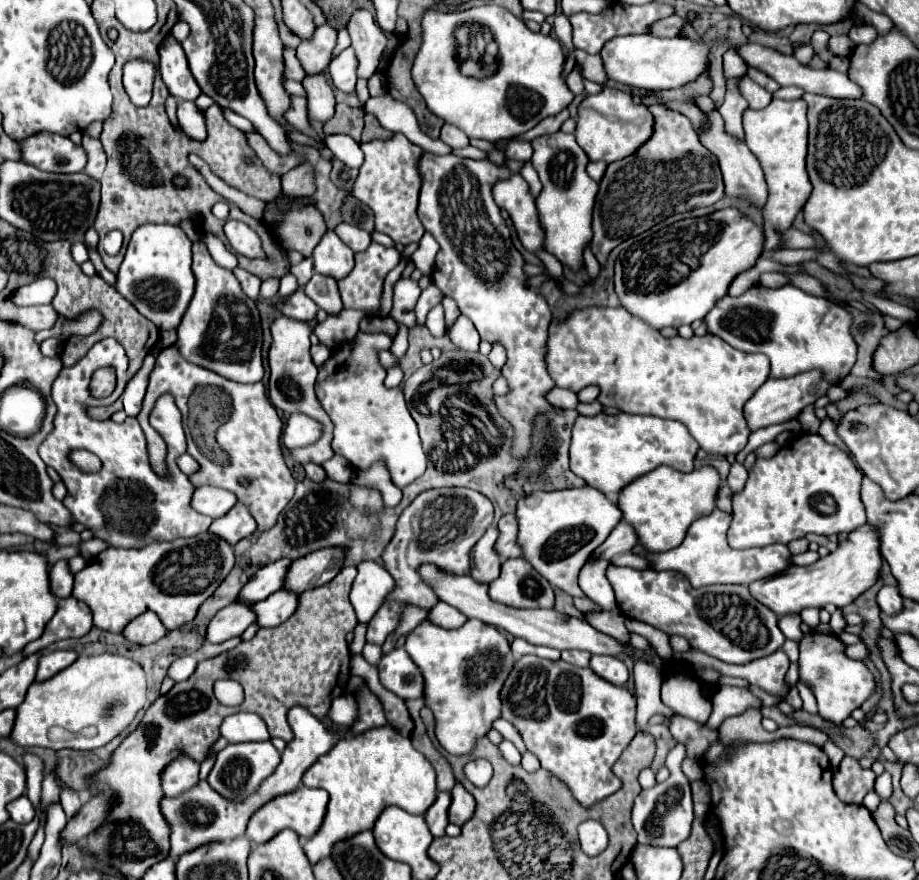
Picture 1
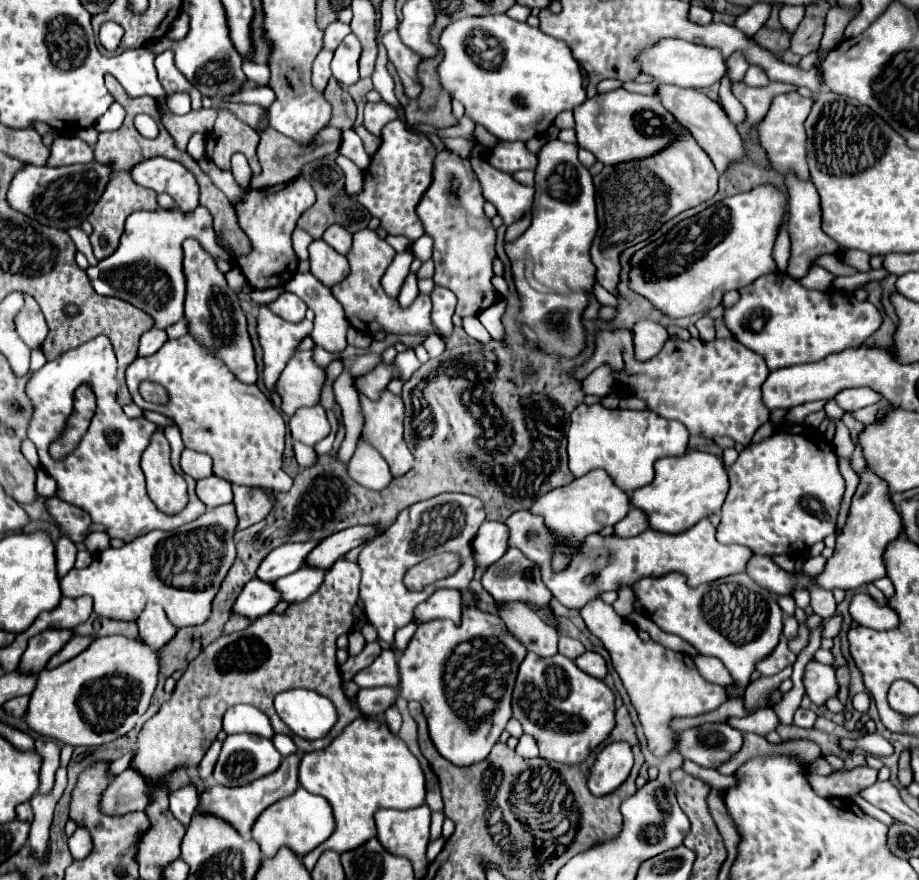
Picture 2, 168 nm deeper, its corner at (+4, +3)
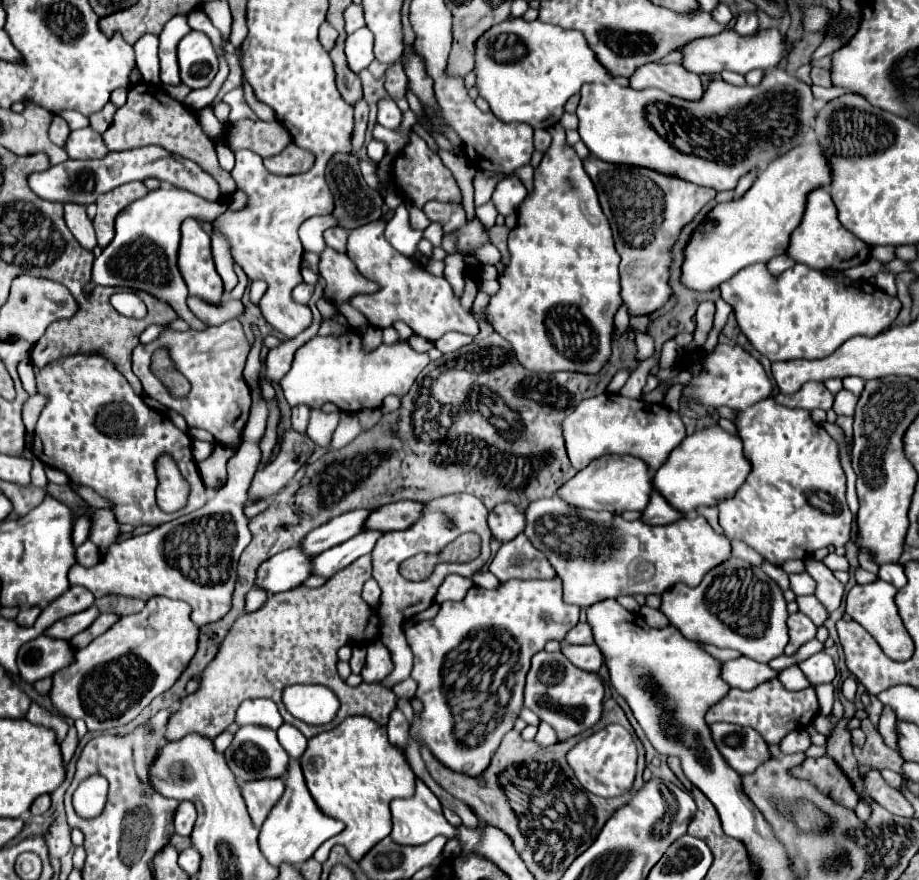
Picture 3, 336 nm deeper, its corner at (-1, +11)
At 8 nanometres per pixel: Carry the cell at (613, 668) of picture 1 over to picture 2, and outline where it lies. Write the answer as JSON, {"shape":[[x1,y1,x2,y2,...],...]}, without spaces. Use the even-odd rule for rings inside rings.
{"shape":[[586,651,586,653,582,653,580,657,576,657,574,659,574,663,584,671,584,673,588,673,588,675,592,675,592,677,596,677,596,679,604,679,604,675,606,675,606,661,602,659,602,655,598,655,598,653,594,653,594,651]]}

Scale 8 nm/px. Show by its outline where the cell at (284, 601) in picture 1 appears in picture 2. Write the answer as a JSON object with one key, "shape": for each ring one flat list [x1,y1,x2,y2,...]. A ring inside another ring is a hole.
{"shape":[[310,565,300,567,298,571,290,573,288,577,280,577,276,581,276,589,282,593,282,601,298,603,318,591,320,583,324,581,324,569,314,569]]}

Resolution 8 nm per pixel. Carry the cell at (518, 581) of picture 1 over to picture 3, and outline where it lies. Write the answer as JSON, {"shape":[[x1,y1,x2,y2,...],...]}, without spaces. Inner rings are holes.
{"shape":[[521,533,513,541,507,541,497,551,495,559,489,563,489,571,501,581,511,579,553,579,555,571,547,557,531,545,531,541]]}

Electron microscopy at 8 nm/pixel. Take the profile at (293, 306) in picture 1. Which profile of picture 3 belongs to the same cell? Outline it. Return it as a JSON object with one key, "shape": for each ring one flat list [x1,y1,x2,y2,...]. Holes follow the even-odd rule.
{"shape":[[299,283,299,285,293,289,293,301,301,303,301,305,307,305,307,303,313,299,313,293,315,293,315,287,313,287,313,285]]}

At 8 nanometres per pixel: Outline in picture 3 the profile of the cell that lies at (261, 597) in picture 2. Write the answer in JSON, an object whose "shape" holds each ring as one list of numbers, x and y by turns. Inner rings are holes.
{"shape":[[293,547,259,565,255,587,265,589,269,595,289,591,301,585,309,577,309,571,311,557,305,555,299,547]]}

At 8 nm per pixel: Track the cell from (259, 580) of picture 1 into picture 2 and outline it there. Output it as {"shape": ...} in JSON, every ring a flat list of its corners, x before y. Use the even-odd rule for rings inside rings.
{"shape":[[304,541,304,543,288,543,278,549,274,549,260,565,258,577,264,581,276,581,280,577,286,577,294,571,298,571,304,563,308,553,318,545,320,541]]}

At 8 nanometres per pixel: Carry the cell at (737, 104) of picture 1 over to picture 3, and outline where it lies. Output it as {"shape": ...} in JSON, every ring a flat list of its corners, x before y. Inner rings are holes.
{"shape":[[741,13,737,17,737,23,733,27,737,33,741,35,753,35,759,31,759,23,757,23,757,15,755,13]]}

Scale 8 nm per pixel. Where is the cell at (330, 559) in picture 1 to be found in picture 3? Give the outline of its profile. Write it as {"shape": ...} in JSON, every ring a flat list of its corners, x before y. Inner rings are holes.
{"shape":[[397,501,383,505,381,509,371,511,371,515,365,519,363,531,395,531,395,529,407,529,413,525,413,521,419,519,423,511,423,503,415,501]]}

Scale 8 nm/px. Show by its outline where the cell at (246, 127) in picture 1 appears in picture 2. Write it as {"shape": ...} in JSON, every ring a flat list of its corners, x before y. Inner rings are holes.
{"shape":[[342,155,336,157,336,163,338,163,345,173,346,193,350,196,360,193,363,186,363,170,356,166,350,159]]}

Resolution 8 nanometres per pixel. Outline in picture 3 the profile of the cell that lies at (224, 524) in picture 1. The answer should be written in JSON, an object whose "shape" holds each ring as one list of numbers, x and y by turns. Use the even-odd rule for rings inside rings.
{"shape":[[293,429,287,431,281,439,279,455,271,461,271,465,255,473,249,487,249,501,257,503,275,497,281,489,285,489,295,477,297,469,303,465,303,461,311,457,313,449,315,445,307,435,301,435]]}

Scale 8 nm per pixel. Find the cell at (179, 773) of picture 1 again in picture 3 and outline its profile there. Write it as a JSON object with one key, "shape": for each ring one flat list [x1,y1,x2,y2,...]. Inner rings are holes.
{"shape":[[179,801,177,813,175,813,175,833,189,837,193,831,195,819,197,819,197,809,193,801]]}

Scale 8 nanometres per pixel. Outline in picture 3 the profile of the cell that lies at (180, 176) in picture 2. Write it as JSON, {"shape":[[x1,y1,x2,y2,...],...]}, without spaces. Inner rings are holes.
{"shape":[[139,147,139,149,131,149,131,151,117,151,117,153,113,151,113,153,107,153,103,159,89,159,89,161,67,159,65,163,53,165,45,171,31,173,27,177,27,181,29,181,31,191,45,201,63,203,63,205,65,203,89,205,89,203,95,203,97,197,105,191,111,191,111,189,115,189,123,183,135,181,135,179,145,181,149,177,165,181,177,189,191,191,209,201,219,199,219,187,209,173,205,173,197,163,177,157,175,153,169,153,167,149,161,149,161,147]]}

